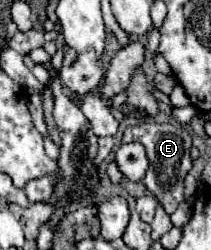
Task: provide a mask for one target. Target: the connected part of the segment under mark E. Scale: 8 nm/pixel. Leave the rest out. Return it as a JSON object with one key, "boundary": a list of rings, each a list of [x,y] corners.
{"boundary":[[[146,122],[146,124],[126,128],[122,142],[140,142],[146,148],[150,166],[144,176],[144,184],[152,192],[152,196],[162,204],[166,214],[172,214],[178,208],[178,204],[184,200],[184,178],[186,178],[188,170],[192,170],[192,158],[190,158],[192,136],[190,136],[190,132],[180,124]]]}

